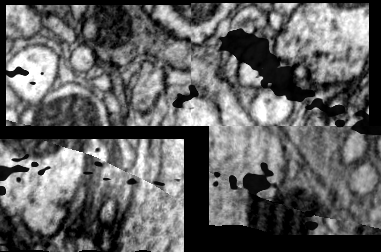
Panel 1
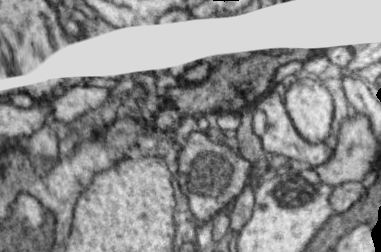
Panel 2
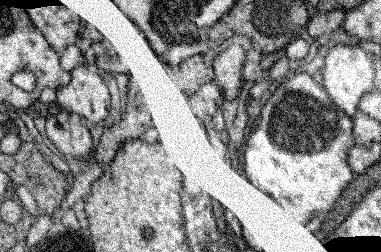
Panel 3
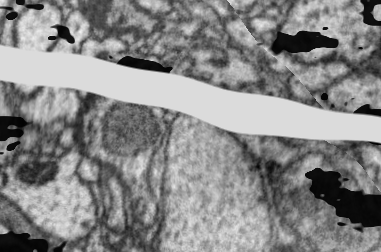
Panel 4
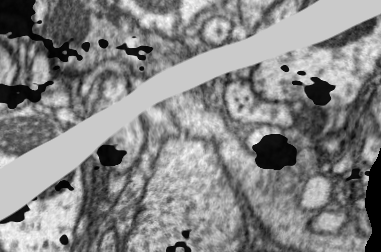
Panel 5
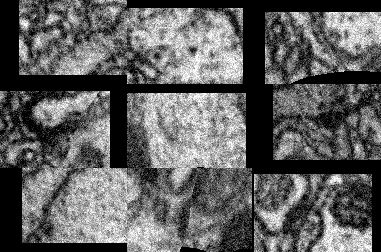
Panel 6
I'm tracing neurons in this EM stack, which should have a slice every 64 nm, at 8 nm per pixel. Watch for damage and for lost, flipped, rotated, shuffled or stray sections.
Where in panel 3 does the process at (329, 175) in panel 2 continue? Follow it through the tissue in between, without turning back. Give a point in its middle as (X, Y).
(367, 130)

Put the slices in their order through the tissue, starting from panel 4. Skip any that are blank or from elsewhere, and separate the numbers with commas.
4, 2, 6, 5, 1, 3

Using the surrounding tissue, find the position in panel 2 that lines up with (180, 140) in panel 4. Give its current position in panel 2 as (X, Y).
(159, 187)

